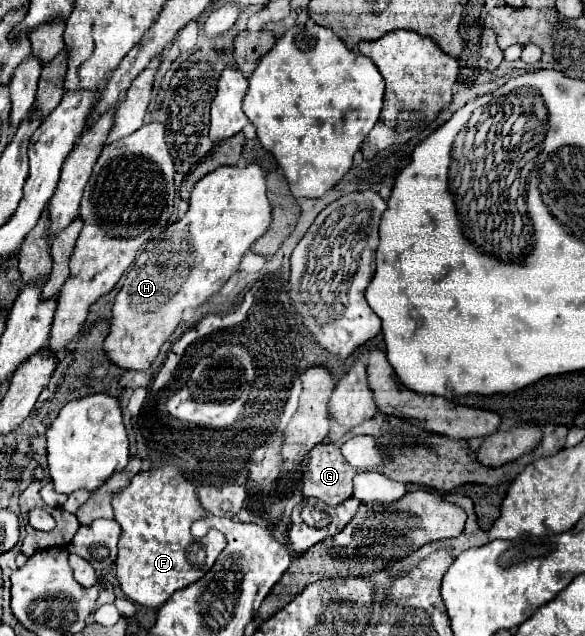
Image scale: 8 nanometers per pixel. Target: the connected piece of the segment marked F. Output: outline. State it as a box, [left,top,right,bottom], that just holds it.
[113,464,225,608]

